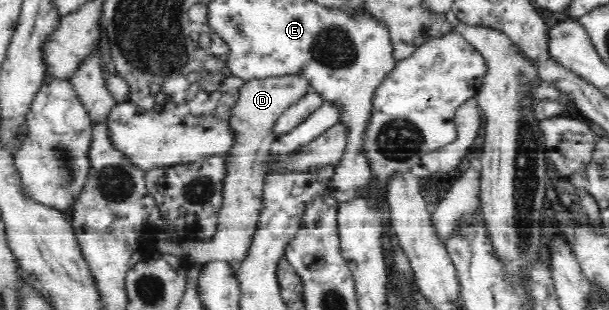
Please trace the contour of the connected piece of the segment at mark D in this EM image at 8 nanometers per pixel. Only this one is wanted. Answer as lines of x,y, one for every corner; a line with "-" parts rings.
298,75
245,80
232,108
232,117
229,119
236,141
230,152
224,153
226,177
224,177
223,202
218,212
218,225
214,237
210,241
197,243
174,242
167,232
159,232
154,234
153,238
160,254
167,253
199,265
205,265
211,261
238,264
245,260
253,245
254,233
257,233
258,217
261,217
265,209
265,205
262,204
262,187
264,187
264,175
266,175
266,157
270,154
271,145
274,143
274,124
286,109
304,97
309,86
307,80

